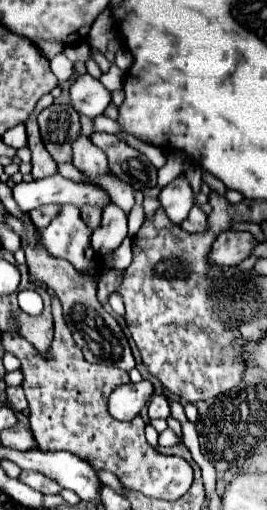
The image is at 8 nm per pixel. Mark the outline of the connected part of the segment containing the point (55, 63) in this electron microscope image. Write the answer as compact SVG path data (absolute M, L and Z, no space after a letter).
M63 52L57 54L55 58L51 58L49 62L51 62L51 70L53 70L53 74L57 76L59 84L63 84L63 82L73 74L73 64L71 64L71 60L69 60Z

